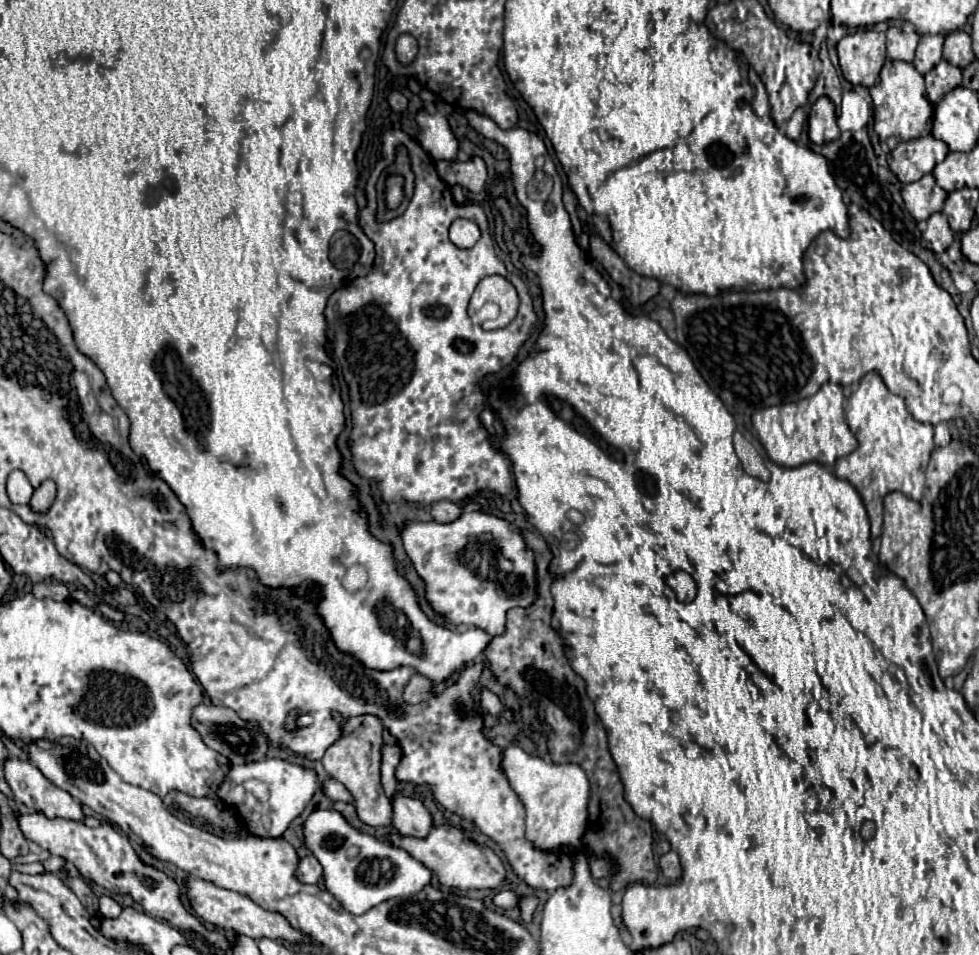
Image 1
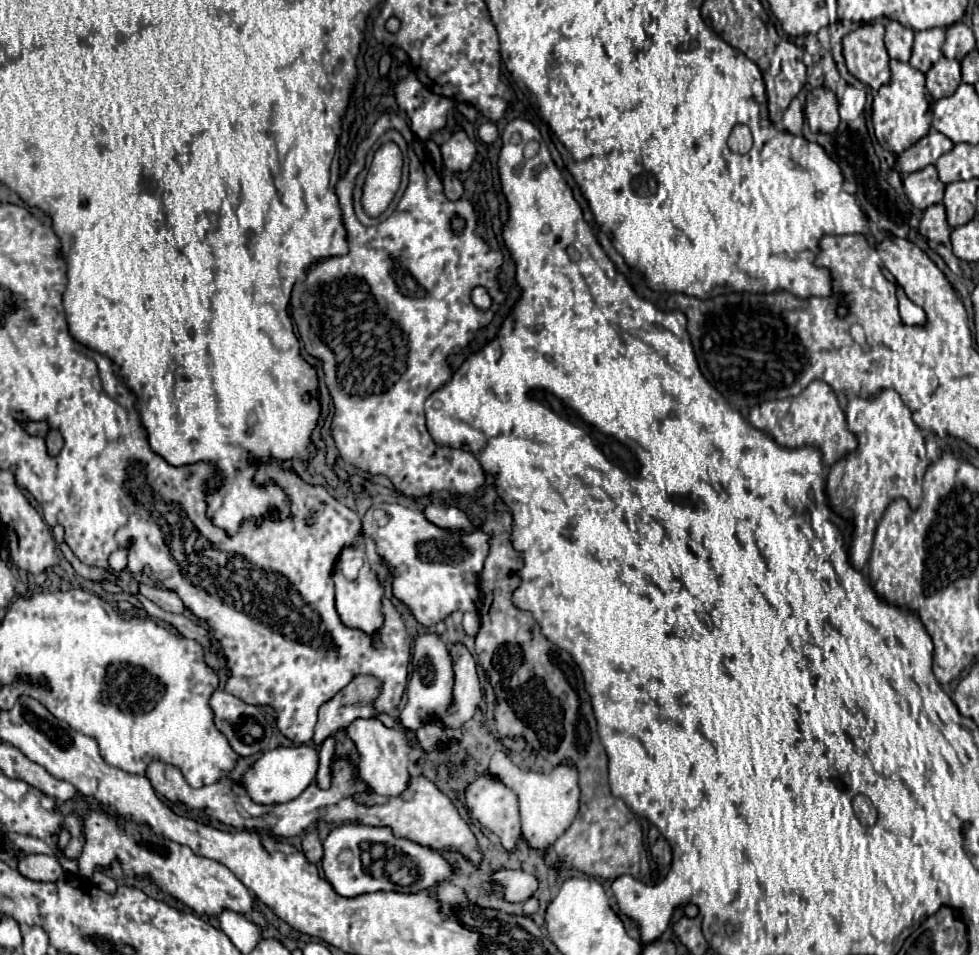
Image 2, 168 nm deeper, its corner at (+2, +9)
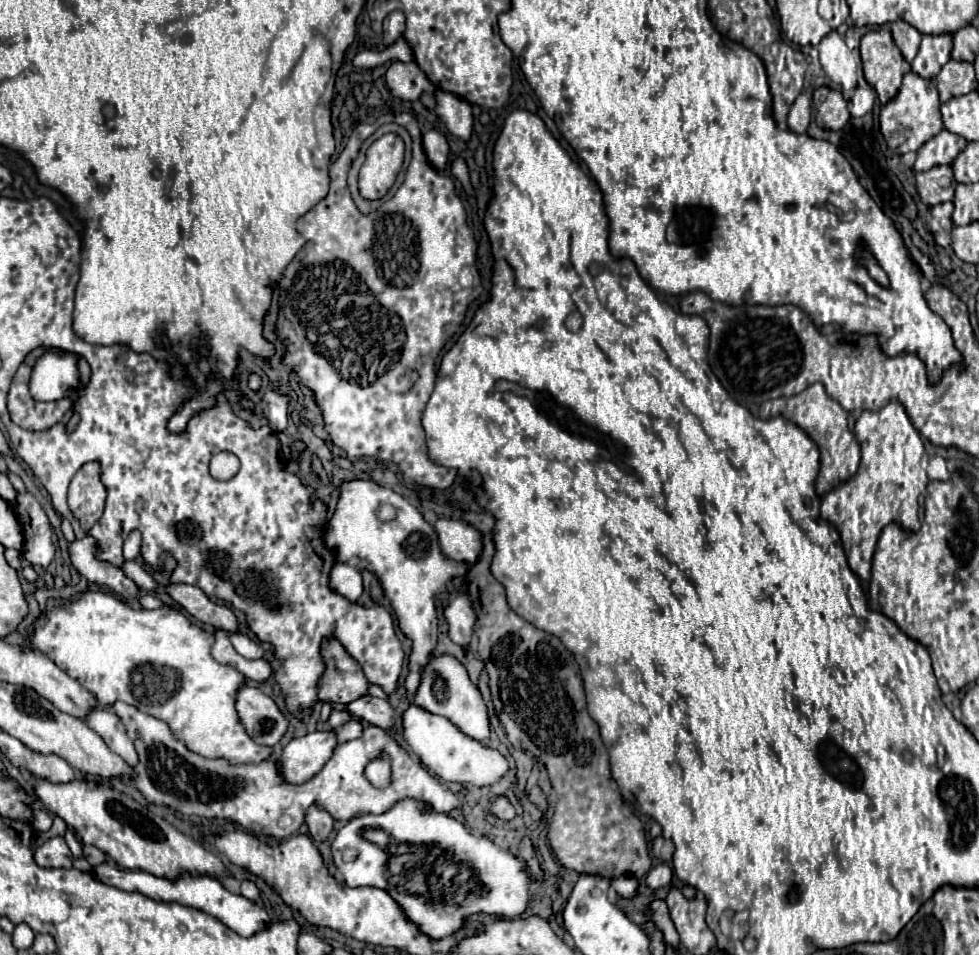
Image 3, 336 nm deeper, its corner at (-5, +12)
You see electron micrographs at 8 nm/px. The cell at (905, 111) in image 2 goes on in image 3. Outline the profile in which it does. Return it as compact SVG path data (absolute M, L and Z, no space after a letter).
M909 71L903 77L903 85L899 93L881 109L881 133L891 153L905 155L909 151L917 151L925 141L935 137L943 129L939 107L941 103L939 103L939 93L935 89L935 83Z

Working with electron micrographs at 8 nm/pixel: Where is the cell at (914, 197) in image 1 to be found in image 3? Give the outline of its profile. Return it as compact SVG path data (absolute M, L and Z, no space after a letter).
M949 165L933 167L931 171L917 173L917 191L921 201L929 207L951 201L957 181L953 179L953 171Z

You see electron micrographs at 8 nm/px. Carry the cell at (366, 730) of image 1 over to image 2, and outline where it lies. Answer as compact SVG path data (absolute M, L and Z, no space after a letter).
M374 676L354 678L342 692L328 700L318 712L318 724L314 732L314 744L322 746L324 740L336 736L356 718L378 718L374 700L382 692L382 682Z

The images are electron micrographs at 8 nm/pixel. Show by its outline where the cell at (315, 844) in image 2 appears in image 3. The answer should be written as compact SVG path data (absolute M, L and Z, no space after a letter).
M311 805L307 809L305 823L309 825L309 833L311 833L313 841L317 841L317 843L325 841L327 835L331 833L331 829L333 829L333 817L325 809L315 807L315 805Z

